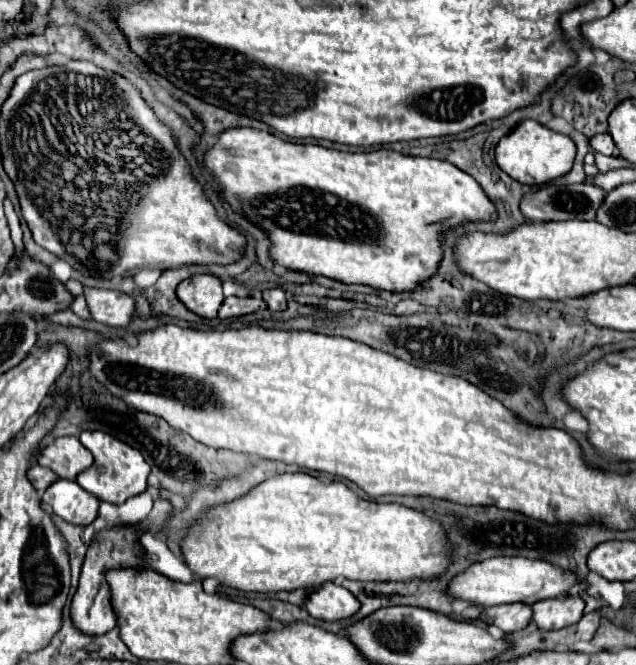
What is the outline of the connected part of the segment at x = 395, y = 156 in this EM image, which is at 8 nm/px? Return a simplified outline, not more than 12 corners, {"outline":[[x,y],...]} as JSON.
{"outline":[[232,128],[204,164],[276,264],[412,292],[496,220],[450,162]]}

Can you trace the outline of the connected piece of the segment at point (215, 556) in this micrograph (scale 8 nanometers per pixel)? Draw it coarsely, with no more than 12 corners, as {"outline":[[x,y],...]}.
{"outline":[[296,472],[210,508],[188,568],[244,592],[432,580],[438,520]]}

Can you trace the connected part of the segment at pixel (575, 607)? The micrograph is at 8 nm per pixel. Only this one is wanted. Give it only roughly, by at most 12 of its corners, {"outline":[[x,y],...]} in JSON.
{"outline":[[578,594],[532,604],[540,630],[560,630],[580,622]]}

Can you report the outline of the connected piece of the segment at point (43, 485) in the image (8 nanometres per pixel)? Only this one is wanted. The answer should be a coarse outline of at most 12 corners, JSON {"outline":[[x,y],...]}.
{"outline":[[32,466],[28,478],[38,492],[44,492],[58,476],[50,468]]}

